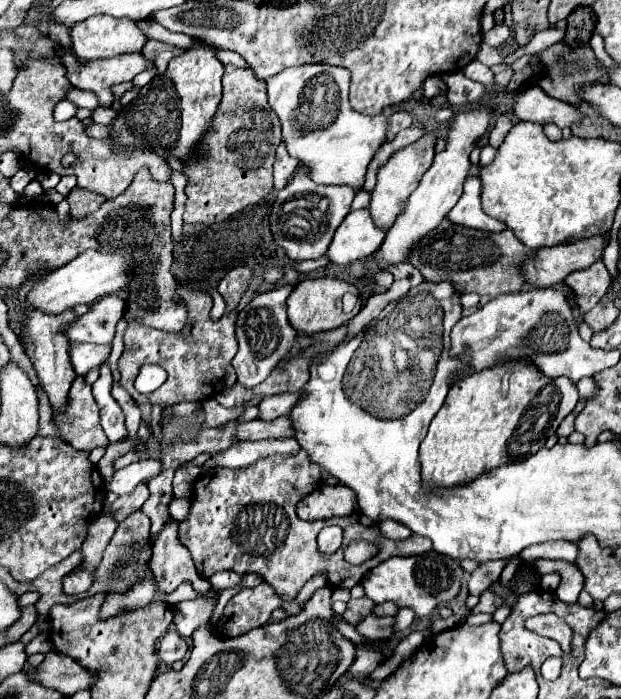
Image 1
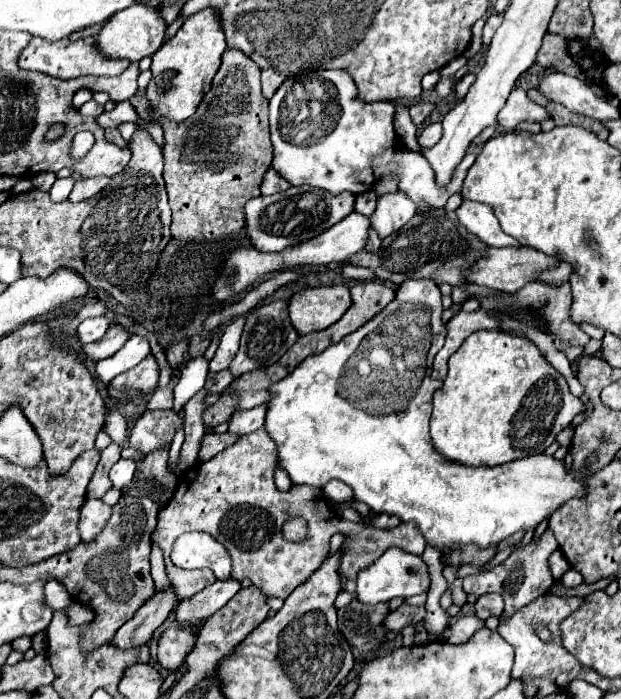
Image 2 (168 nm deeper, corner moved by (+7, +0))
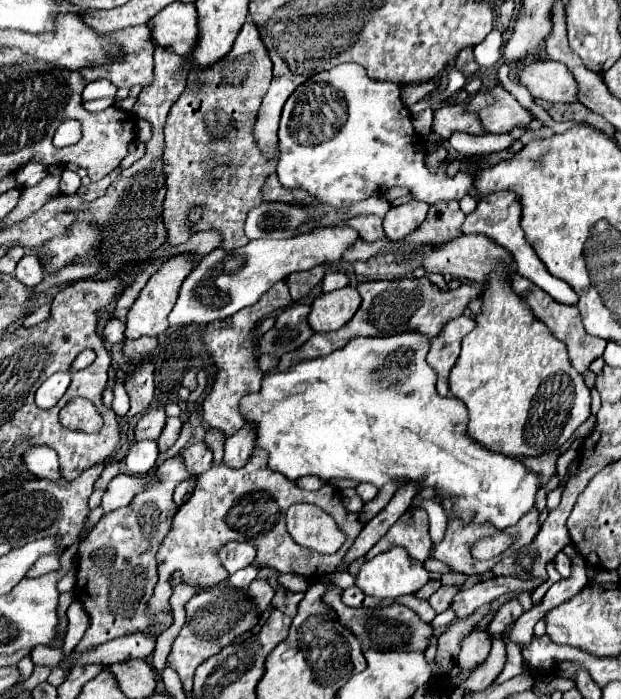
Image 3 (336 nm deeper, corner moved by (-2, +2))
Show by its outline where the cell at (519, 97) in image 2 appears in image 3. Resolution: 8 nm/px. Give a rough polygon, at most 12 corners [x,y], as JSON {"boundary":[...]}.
{"boundary":[[500,86],[466,104],[484,130],[506,134],[532,114]]}

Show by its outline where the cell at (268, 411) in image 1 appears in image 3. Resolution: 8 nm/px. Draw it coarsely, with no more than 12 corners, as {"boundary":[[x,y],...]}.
{"boundary":[[252,426],[226,438],[224,464],[246,466],[254,450]]}

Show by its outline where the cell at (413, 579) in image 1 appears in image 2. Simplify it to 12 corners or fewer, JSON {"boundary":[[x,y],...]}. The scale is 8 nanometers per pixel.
{"boundary":[[389,548],[357,576],[363,604],[423,594],[421,556]]}

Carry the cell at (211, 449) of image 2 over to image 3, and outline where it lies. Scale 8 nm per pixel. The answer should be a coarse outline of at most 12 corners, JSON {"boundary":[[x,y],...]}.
{"boundary":[[204,442],[184,448],[184,466],[200,476],[212,466],[212,452]]}

